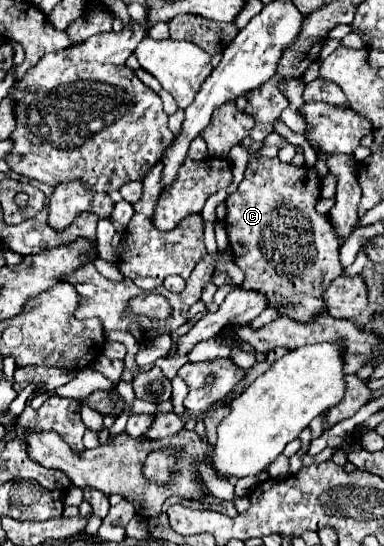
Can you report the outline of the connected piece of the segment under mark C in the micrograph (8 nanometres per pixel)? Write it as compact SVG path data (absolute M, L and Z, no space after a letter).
M255 158L247 164L245 178L239 188L225 200L229 244L235 264L245 272L245 280L239 288L263 294L269 308L275 308L279 316L287 316L299 324L311 324L327 312L323 300L325 288L343 274L343 266L339 262L339 238L331 228L329 218L315 212L319 196L321 180L315 168L295 168L293 164L283 164L279 158Z

